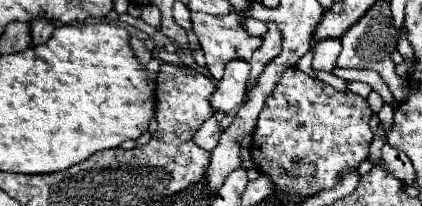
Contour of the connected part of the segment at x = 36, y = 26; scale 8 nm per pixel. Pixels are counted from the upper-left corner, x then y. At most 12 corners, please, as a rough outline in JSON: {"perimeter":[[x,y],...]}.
{"perimeter":[[49,18],[31,20],[33,44],[43,44],[55,32]]}

